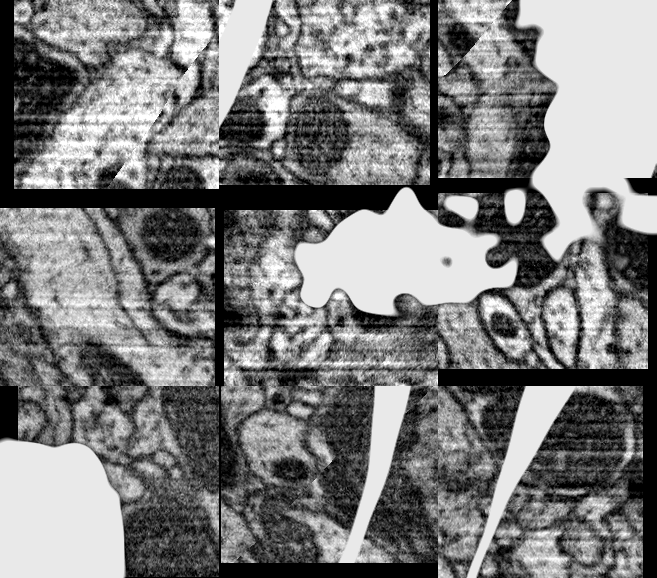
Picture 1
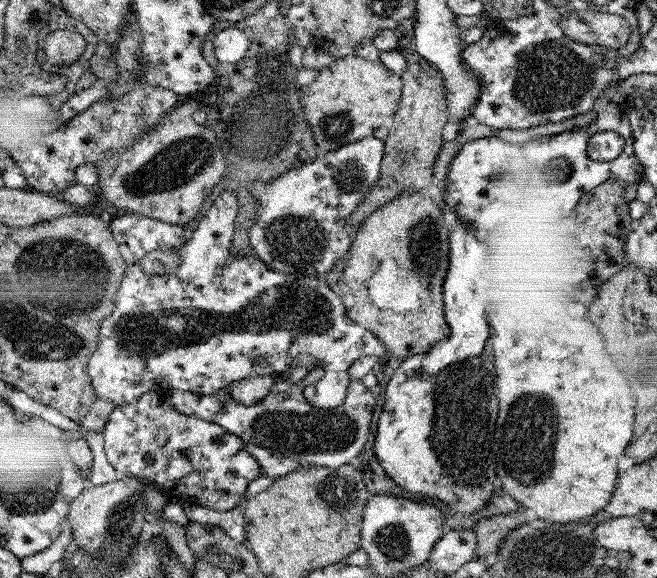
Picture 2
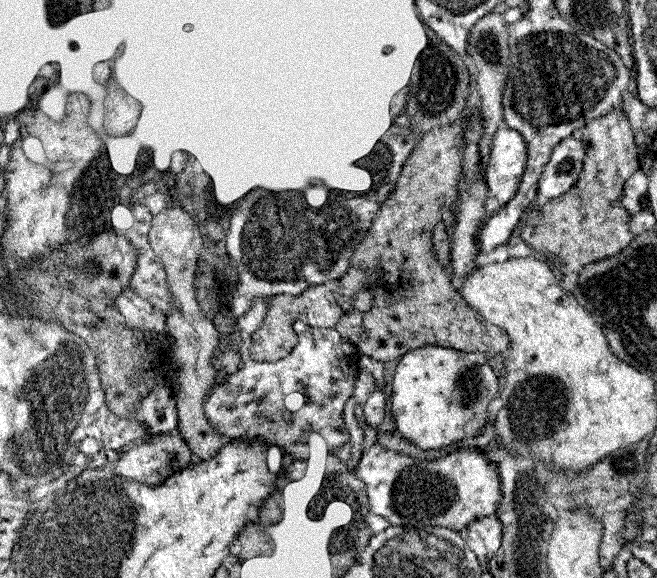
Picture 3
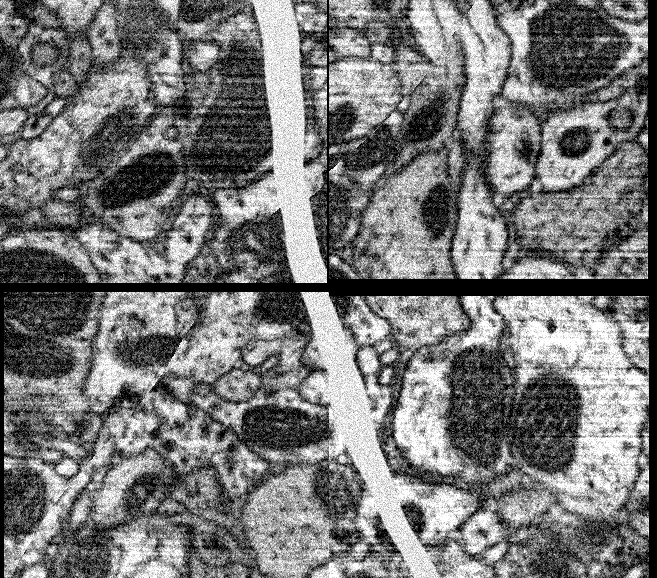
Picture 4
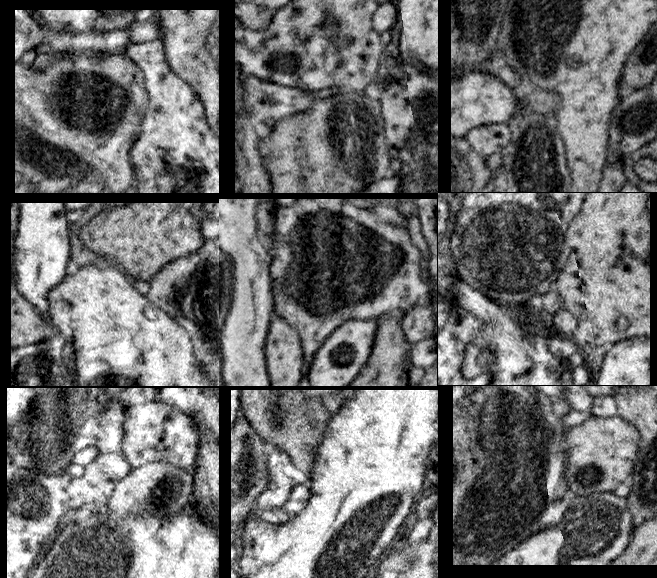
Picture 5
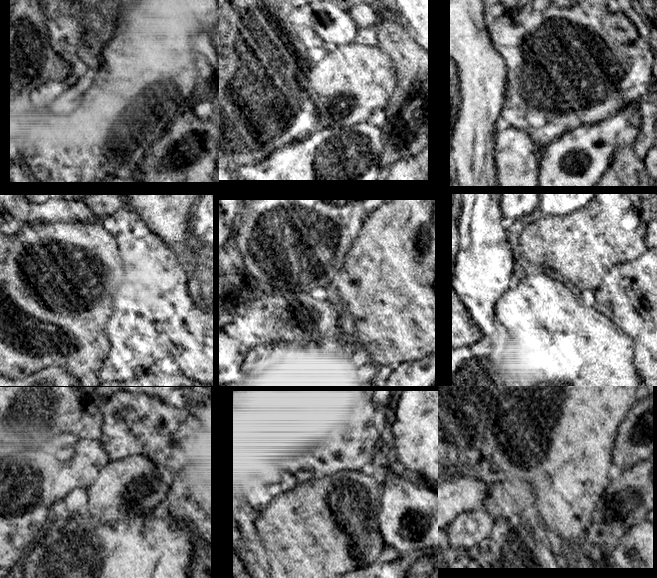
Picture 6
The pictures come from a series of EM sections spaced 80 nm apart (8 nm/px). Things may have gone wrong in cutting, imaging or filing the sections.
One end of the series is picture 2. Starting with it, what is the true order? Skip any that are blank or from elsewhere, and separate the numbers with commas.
2, 4, 6, 5, 1, 3

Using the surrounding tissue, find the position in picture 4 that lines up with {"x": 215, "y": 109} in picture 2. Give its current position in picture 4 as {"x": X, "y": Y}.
{"x": 187, "y": 121}

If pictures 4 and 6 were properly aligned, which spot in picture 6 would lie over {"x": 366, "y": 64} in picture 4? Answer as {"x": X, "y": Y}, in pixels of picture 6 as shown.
{"x": 358, "y": 52}

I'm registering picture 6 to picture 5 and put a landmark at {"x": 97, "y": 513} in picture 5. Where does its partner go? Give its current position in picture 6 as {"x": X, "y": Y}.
{"x": 81, "y": 499}

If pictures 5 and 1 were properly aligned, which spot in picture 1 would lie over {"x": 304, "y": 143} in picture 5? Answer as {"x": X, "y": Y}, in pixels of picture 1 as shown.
{"x": 368, "y": 138}

